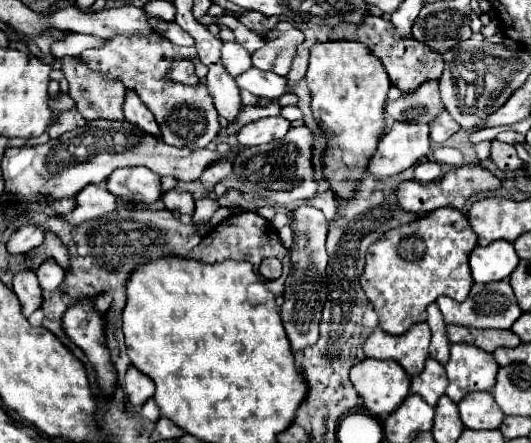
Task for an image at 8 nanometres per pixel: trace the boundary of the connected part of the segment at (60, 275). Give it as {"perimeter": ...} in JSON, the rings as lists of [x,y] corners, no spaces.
{"perimeter":[[[46,260],[46,262],[36,270],[36,274],[38,274],[38,280],[40,280],[42,290],[54,292],[54,288],[58,288],[58,286],[62,284],[66,272],[64,272],[54,260]]]}

